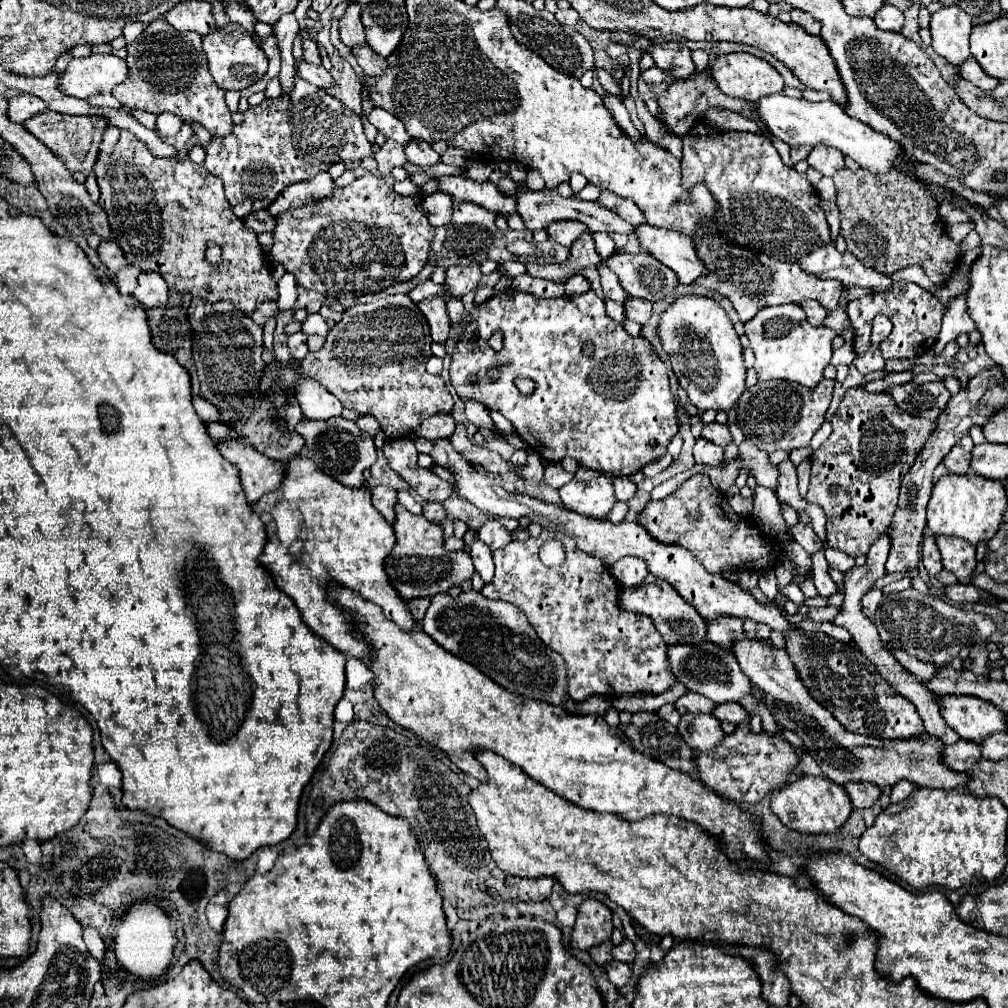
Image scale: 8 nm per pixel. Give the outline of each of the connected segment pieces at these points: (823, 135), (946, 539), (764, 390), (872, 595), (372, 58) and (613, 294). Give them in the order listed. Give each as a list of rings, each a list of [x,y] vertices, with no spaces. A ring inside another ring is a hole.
[[[778,92],[778,94],[772,94],[772,96],[766,96],[766,98],[760,98],[758,100],[758,112],[764,120],[764,124],[768,126],[768,130],[784,140],[786,144],[790,146],[800,146],[800,144],[808,144],[808,146],[818,146],[818,144],[824,144],[824,146],[834,146],[838,148],[844,156],[852,158],[854,162],[860,164],[860,168],[868,170],[874,178],[878,176],[884,176],[884,174],[890,174],[890,172],[898,172],[898,174],[904,174],[912,180],[918,180],[920,184],[924,184],[924,188],[934,196],[934,200],[938,204],[942,202],[948,202],[952,204],[952,208],[956,210],[966,210],[966,208],[972,208],[972,210],[978,210],[982,212],[984,216],[988,216],[988,210],[966,200],[962,194],[950,190],[950,188],[944,188],[944,186],[936,186],[932,182],[926,182],[926,180],[920,180],[916,176],[916,166],[920,166],[918,160],[914,160],[912,156],[908,156],[908,152],[904,150],[904,146],[896,140],[892,140],[890,136],[870,128],[868,124],[852,118],[846,114],[844,106],[840,106],[838,102],[834,100],[824,100],[824,102],[808,102],[804,98],[790,98],[786,96],[784,92]]]
[[[936,536],[936,544],[942,554],[944,568],[954,572],[958,582],[968,584],[968,578],[976,566],[976,546],[956,536]]]
[[[766,380],[756,382],[748,388],[738,406],[738,426],[748,440],[752,440],[760,450],[772,454],[776,450],[794,450],[810,444],[812,436],[824,422],[824,414],[832,400],[834,380],[822,380],[816,388],[806,388],[788,380]]]
[[[876,588],[866,594],[866,616],[868,616],[870,620],[872,620],[872,614],[874,614],[876,606],[880,604],[880,598],[882,598],[882,592],[876,590]]]
[[[364,46],[364,48],[354,48],[352,52],[354,52],[360,68],[362,68],[368,76],[372,76],[372,78],[378,78],[378,76],[384,74],[384,70],[388,68],[388,62],[386,62],[384,58],[380,58],[376,52],[372,52],[368,46]]]
[[[600,266],[598,270],[600,270],[600,278],[602,278],[604,296],[606,296],[606,298],[612,298],[612,300],[616,300],[616,302],[620,302],[620,304],[624,304],[626,298],[628,298],[628,294],[624,292],[624,288],[622,288],[620,280],[616,278],[616,274],[612,274],[606,266]]]

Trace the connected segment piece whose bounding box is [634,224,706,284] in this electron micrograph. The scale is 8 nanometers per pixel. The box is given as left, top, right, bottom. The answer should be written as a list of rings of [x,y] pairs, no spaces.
[[[648,224],[636,226],[634,234],[640,246],[644,246],[656,260],[672,268],[682,284],[692,284],[698,276],[706,274],[704,264],[696,258],[696,248],[688,242],[688,238],[684,238],[684,234],[652,228]]]

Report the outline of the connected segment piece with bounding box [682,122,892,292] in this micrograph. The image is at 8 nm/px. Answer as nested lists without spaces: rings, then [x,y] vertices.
[[[696,122],[692,128],[702,132],[684,136],[682,156],[682,186],[690,190],[694,184],[706,184],[720,204],[720,230],[740,246],[764,252],[776,260],[796,262],[808,274],[822,280],[834,278],[842,284],[888,292],[892,278],[864,266],[854,254],[838,254],[830,238],[826,216],[820,208],[818,192],[808,184],[806,174],[782,162],[778,150],[762,134],[752,132],[722,132],[706,122]]]

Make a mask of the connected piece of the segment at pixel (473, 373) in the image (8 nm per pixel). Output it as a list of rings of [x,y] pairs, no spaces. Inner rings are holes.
[[[508,288],[476,306],[472,310],[472,322],[460,334],[458,348],[452,356],[450,382],[462,400],[474,398],[488,410],[500,410],[500,414],[512,422],[516,434],[540,458],[560,462],[562,458],[570,456],[578,460],[582,468],[604,472],[614,478],[634,476],[634,472],[640,472],[644,466],[662,458],[666,446],[678,432],[676,400],[670,392],[668,370],[664,362],[658,358],[652,344],[644,336],[630,336],[622,324],[616,324],[606,314],[604,302],[596,296],[594,290],[582,296],[560,296],[544,300]],[[494,330],[502,330],[504,336],[504,346],[500,352],[488,346],[488,338]],[[474,332],[480,334],[476,350],[468,342],[468,336]],[[588,342],[594,346],[592,356],[586,356],[582,350]],[[494,362],[502,364],[502,374],[492,382],[486,372]],[[516,376],[534,380],[536,390],[530,396],[518,392],[514,384]],[[648,442],[658,442],[658,446],[652,452],[646,452]]]

